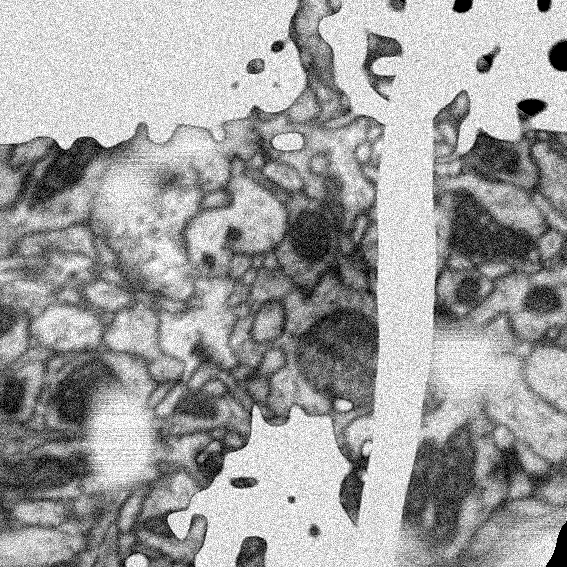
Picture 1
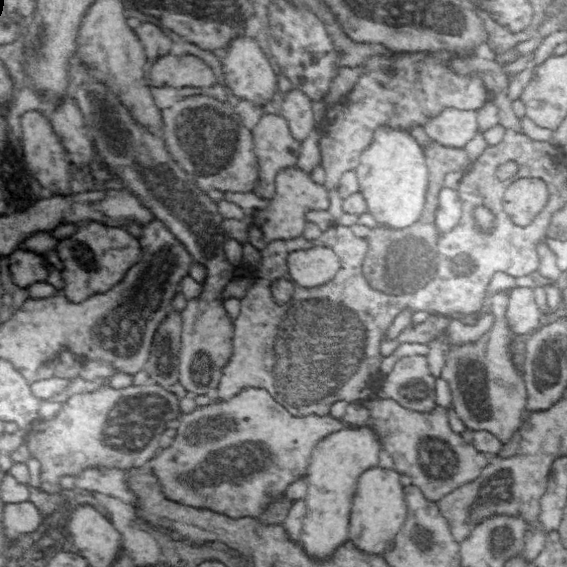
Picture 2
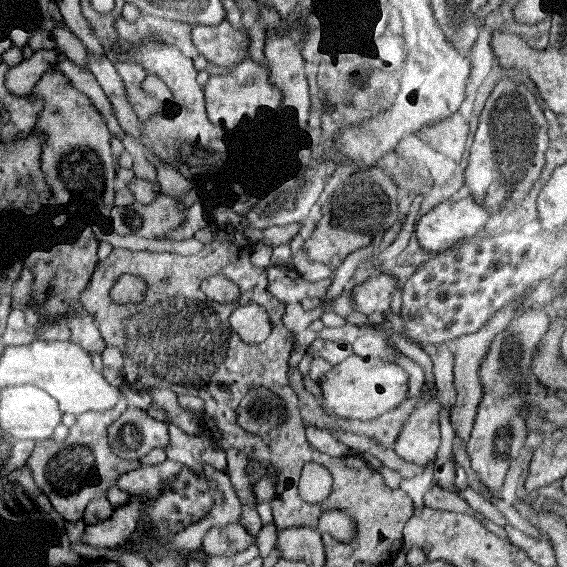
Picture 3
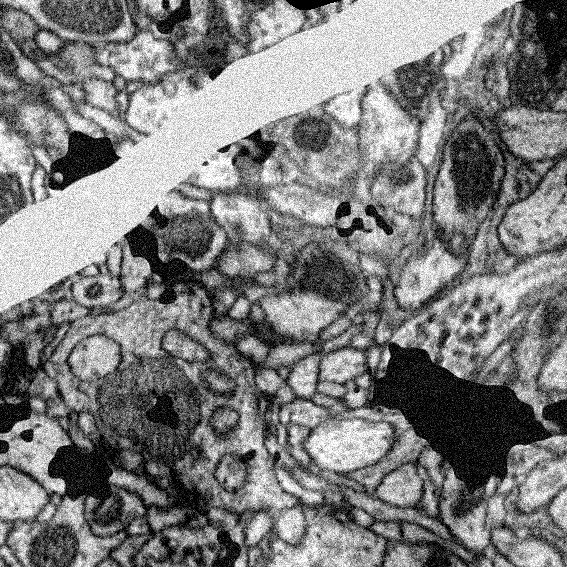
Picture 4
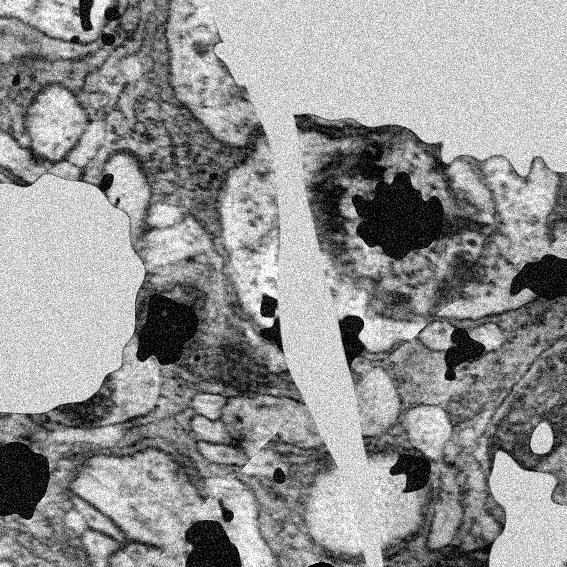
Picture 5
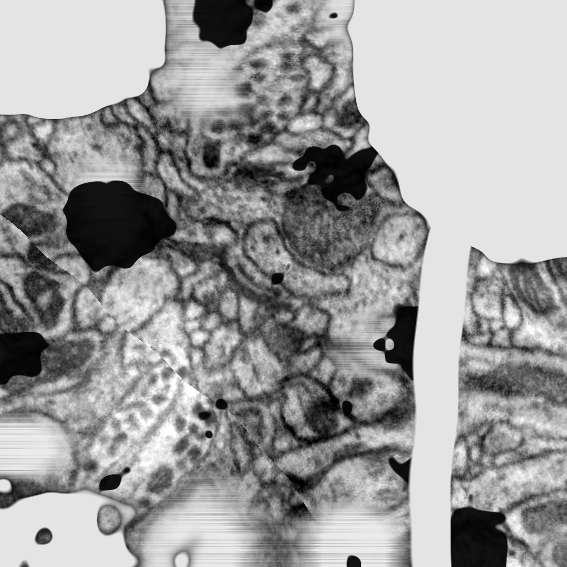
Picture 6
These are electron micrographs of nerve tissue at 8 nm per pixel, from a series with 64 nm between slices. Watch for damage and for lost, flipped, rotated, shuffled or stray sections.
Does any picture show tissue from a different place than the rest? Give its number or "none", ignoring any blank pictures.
5

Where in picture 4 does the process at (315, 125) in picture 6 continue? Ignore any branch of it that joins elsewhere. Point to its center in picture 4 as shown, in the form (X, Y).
(140, 525)

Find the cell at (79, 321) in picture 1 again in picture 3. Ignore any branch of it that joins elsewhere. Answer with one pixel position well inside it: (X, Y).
(440, 230)

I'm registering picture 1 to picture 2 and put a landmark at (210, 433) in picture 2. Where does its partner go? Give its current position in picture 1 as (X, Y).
(414, 492)

